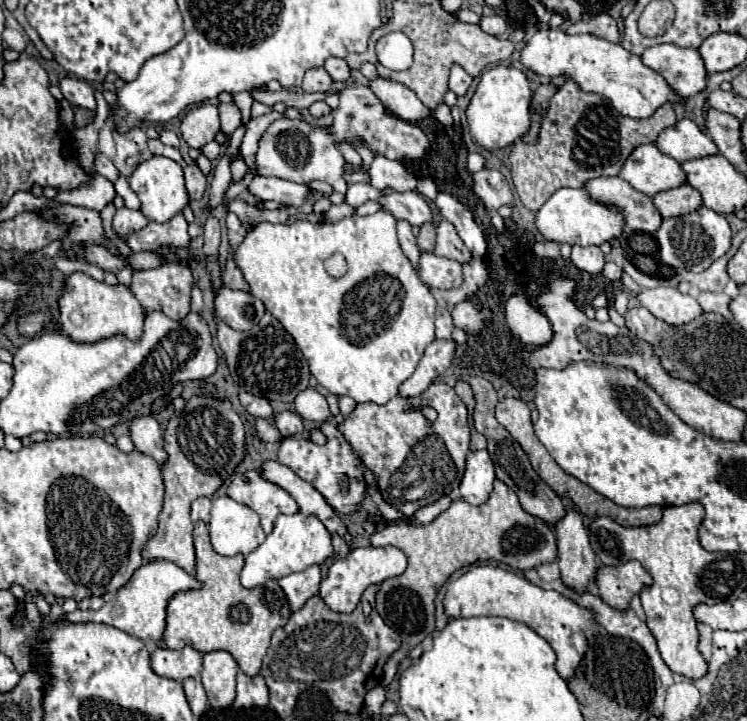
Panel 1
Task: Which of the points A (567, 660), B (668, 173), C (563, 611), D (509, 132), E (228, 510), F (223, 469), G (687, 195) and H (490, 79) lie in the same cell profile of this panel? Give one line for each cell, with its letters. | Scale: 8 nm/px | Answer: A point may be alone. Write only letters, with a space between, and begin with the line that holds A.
A C
B
D H
E
F
G

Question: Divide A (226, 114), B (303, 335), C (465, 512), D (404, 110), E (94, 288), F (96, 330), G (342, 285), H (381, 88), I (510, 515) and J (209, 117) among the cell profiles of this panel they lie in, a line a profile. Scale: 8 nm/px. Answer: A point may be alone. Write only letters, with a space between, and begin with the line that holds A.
A
B G
C I
D H
E F
J

